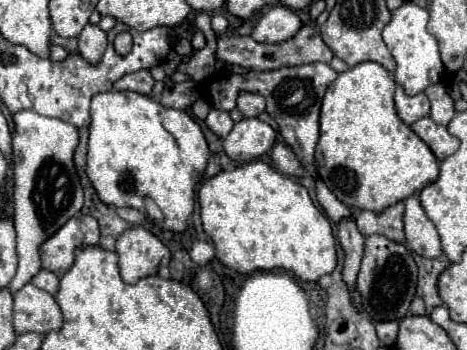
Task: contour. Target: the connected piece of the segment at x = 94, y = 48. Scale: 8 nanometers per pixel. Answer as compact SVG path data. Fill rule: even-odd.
M87 24L83 28L83 32L79 34L77 50L81 52L81 56L85 60L89 60L91 64L97 64L105 52L105 48L107 48L107 34L99 26Z

